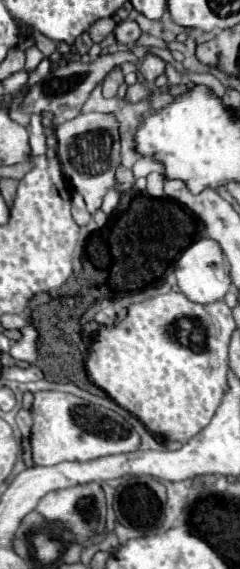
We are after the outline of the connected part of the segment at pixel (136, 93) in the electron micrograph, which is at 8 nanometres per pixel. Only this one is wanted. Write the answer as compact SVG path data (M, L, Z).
M136 82L136 84L132 84L132 86L128 86L128 94L126 94L126 100L128 102L140 102L140 100L146 100L148 98L148 86L144 86L144 84L140 84L140 82Z

